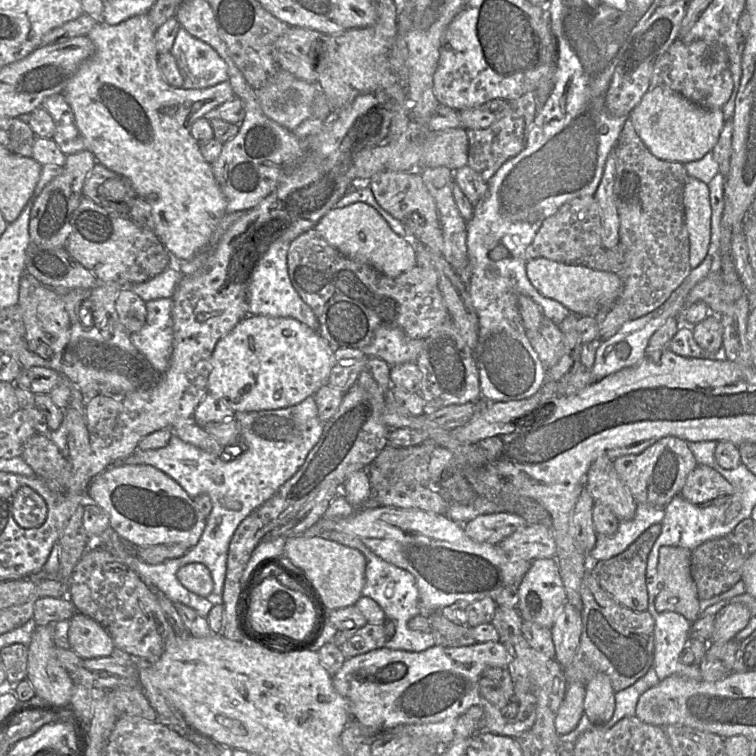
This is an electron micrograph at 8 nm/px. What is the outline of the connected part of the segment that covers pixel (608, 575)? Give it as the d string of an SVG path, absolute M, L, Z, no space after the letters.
M661 523L651 525L624 552L608 560L591 562L591 573L599 585L616 601L635 612L648 609L648 589L646 584L646 568L649 553L660 535Z

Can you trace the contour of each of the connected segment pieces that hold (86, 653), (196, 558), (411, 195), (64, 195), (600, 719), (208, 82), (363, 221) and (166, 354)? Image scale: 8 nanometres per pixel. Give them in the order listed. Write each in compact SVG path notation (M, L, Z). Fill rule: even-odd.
M81 612L70 619L69 642L70 649L84 659L107 657L116 648L108 631Z
M309 396L302 402L286 408L234 413L234 416L241 425L240 442L245 444L246 449L241 452L240 443L225 447L224 451L228 456L232 456L233 451L237 452L237 456L229 461L186 443L173 433L164 448L157 450L138 448L120 462L127 465L150 465L161 470L175 480L191 498L200 494L209 495L212 510L206 519L198 543L182 557L166 560L162 564L179 568L188 563L204 564L213 579L213 591L207 598L214 605L222 603L228 548L237 527L298 471L319 441L324 428L314 396Z
M384 170L370 178L369 186L380 206L395 219L404 222L413 213L422 216L432 226L440 226L435 200L424 184L420 171Z
M86 149L66 155L62 173L43 188L33 203L29 222L30 241L52 248L65 248L70 233L72 214L79 205L83 196L84 181L95 163L97 163L95 156Z
M605 673L596 674L586 684L584 713L593 724L606 724L613 717L615 694L611 680Z
M182 26L170 53L183 77L183 89L203 89L228 80L225 61L209 44L195 38Z
M366 203L334 207L319 220L314 229L349 259L367 264L388 277L397 277L417 265L414 243L396 234L386 220Z
M160 298L146 302L147 318L141 330L130 334L132 344L141 352L151 365L160 373L167 371L173 350L173 301L171 298Z

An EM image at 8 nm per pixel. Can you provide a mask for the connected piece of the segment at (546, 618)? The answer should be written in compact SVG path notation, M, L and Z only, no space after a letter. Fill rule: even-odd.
M556 558L536 559L518 584L517 610L522 620L551 628L567 603Z

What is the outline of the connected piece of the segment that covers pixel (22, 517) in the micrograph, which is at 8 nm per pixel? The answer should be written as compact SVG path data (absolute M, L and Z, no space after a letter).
M28 487L20 488L13 499L13 517L21 527L40 527L47 518L47 505L43 498Z

